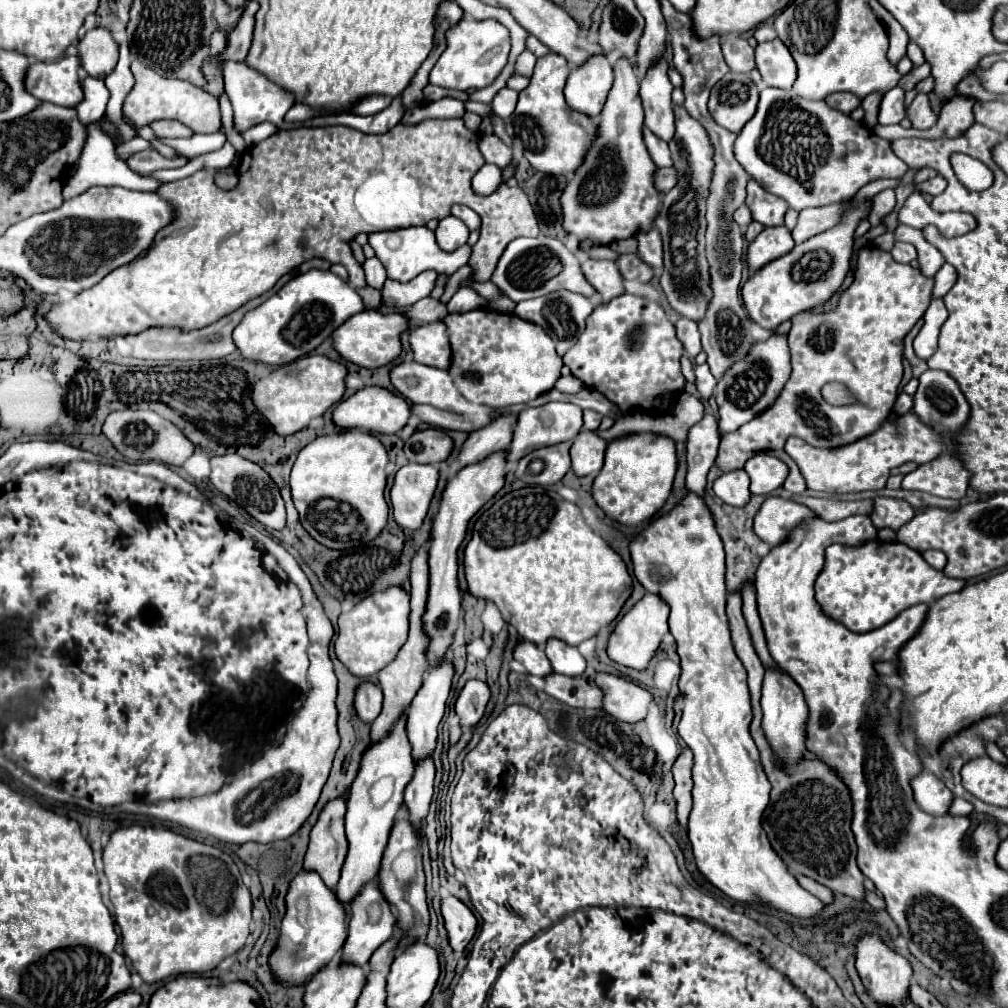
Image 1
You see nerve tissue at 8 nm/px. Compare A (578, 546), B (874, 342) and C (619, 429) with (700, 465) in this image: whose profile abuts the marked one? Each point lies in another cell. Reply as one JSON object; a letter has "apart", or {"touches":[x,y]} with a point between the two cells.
{"A":"apart","B":{"touches":[718,448]},"C":{"touches":[693,425]}}

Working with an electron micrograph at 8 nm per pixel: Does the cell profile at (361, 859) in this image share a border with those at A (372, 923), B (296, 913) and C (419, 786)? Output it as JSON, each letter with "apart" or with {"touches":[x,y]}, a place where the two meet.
{"A":{"touches":[360,892]},"B":{"touches":[339,901]},"C":{"touches":[409,781]}}

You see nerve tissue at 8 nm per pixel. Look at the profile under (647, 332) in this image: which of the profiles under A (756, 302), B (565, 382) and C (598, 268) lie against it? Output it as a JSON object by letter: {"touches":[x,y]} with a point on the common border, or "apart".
{"A":"apart","B":{"touches":[578,379]},"C":{"touches":[610,299]}}

